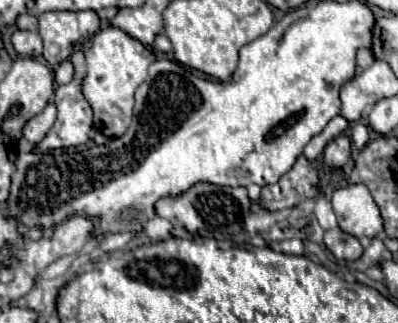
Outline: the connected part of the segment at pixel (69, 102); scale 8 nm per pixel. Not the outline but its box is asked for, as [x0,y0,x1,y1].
[17,52,95,152]

